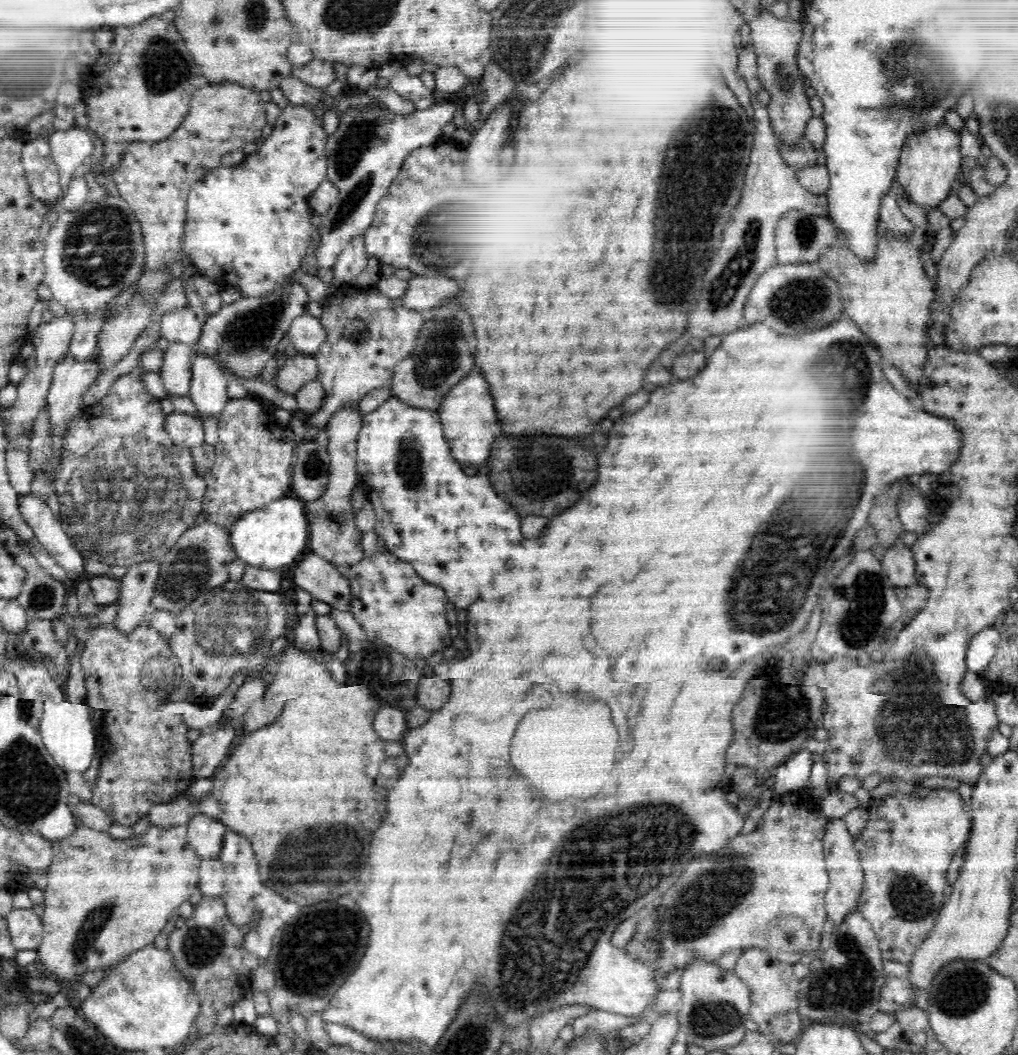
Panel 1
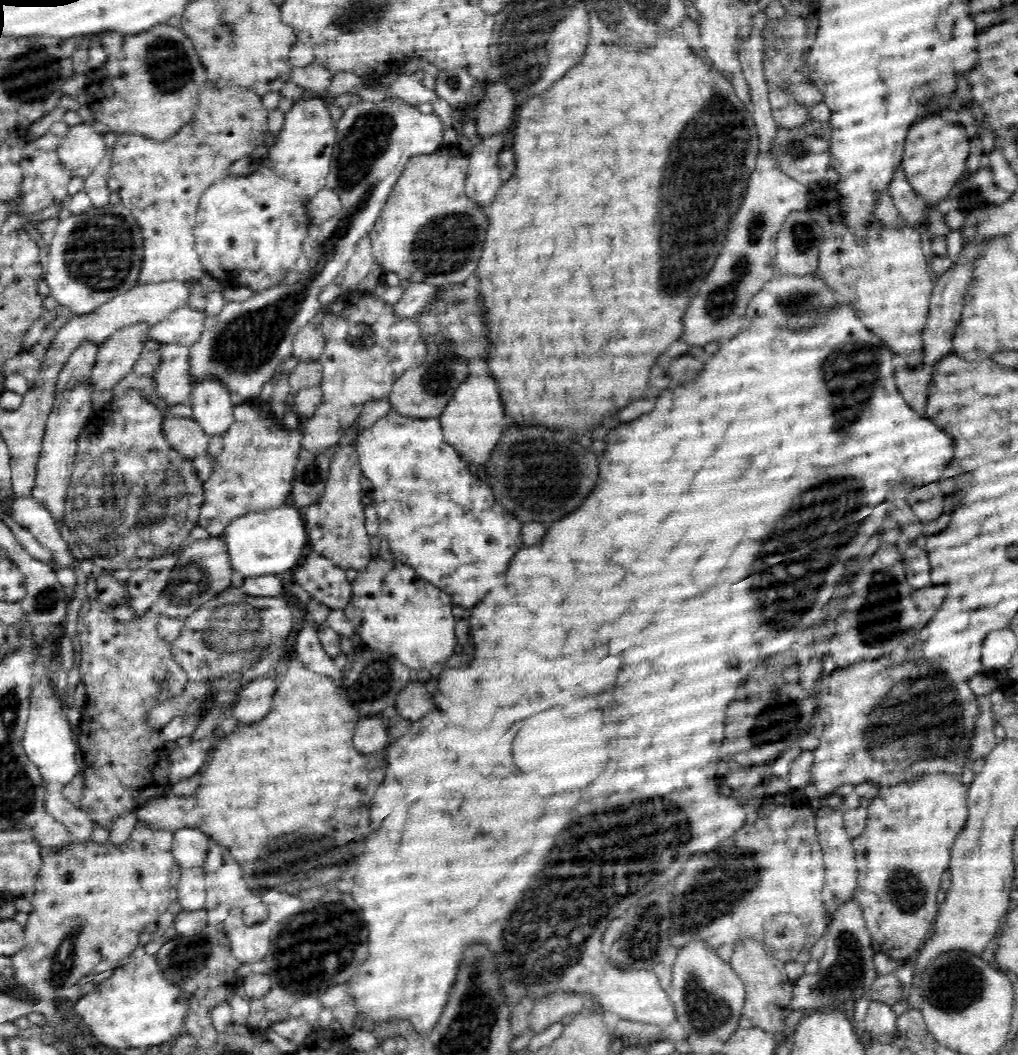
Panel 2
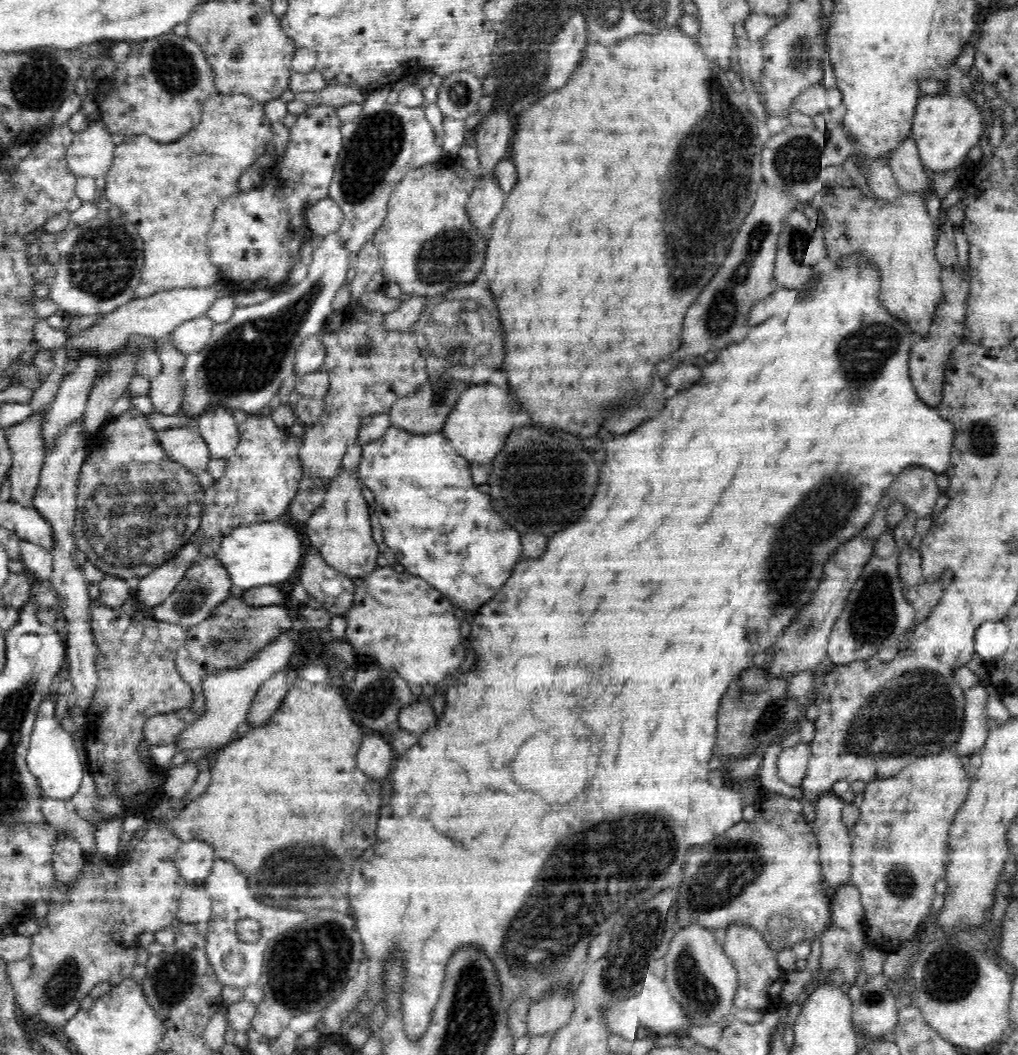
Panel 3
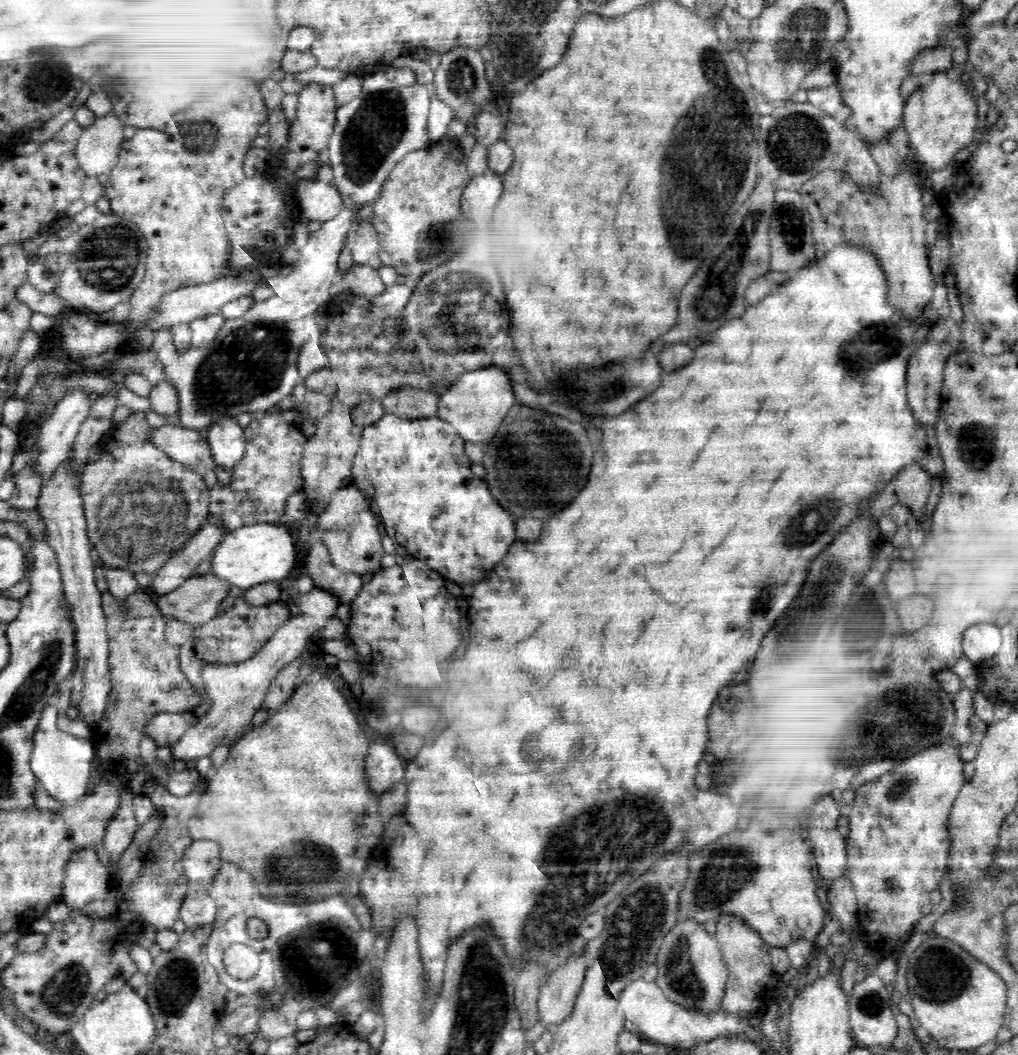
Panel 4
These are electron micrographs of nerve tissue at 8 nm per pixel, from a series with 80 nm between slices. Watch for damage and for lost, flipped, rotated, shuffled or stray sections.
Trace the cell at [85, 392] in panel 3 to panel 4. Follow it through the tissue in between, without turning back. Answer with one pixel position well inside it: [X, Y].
[56, 439]

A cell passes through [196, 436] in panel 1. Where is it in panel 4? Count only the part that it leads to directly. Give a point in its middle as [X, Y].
[191, 447]

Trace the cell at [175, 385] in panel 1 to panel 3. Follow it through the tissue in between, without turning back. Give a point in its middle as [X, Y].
[167, 391]

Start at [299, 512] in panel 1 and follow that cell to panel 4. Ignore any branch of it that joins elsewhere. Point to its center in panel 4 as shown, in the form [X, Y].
[258, 554]

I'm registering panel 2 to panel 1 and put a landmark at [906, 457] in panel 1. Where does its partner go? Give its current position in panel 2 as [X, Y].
[910, 461]

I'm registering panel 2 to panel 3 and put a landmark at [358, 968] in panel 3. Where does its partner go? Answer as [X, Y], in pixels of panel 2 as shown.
[367, 952]

